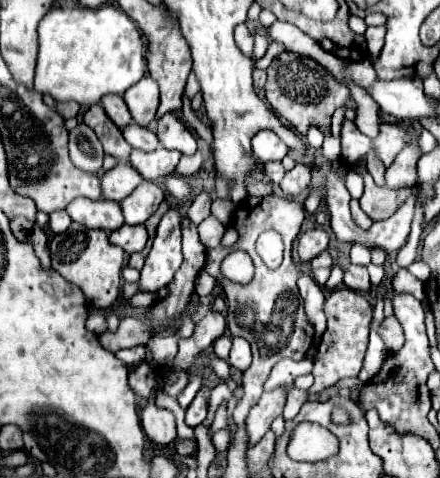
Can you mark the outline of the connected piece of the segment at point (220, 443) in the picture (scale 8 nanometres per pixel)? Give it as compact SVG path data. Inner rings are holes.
M217 431L215 435L213 435L213 445L215 445L215 449L219 451L219 453L225 453L227 451L227 447L229 447L229 433L227 431Z

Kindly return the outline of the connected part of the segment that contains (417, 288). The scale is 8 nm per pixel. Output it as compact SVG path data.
M401 269L395 277L393 277L393 291L403 291L403 293L411 293L417 299L423 299L423 283L419 279L415 279L411 273L407 273L407 269Z

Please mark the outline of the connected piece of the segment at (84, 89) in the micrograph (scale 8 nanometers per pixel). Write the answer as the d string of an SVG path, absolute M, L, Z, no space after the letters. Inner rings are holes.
M107 3L97 9L57 7L39 23L39 53L35 69L35 89L59 101L95 105L107 93L123 95L145 77L147 57L135 21L117 5Z

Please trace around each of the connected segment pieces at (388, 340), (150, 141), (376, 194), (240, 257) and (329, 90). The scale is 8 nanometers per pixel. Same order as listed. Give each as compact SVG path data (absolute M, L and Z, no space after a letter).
M395 315L385 317L385 321L381 323L381 337L389 351L398 351L403 346L405 342L403 327L395 319Z
M131 121L127 127L123 127L125 141L141 151L153 151L159 147L157 135L149 127L139 127L135 121Z
M351 167L353 171L363 173L365 179L365 191L363 197L359 199L361 209L373 219L373 221L381 221L391 217L409 197L409 189L383 189L377 187L373 177L367 173L365 167Z
M233 251L223 259L221 265L221 273L223 277L227 277L229 281L235 283L249 283L253 279L253 261L245 251Z
M285 51L267 67L265 97L277 117L283 117L291 129L299 135L307 135L309 127L319 127L323 135L331 131L331 117L337 107L343 107L351 93L347 87L335 81L335 77L309 55L299 55Z

